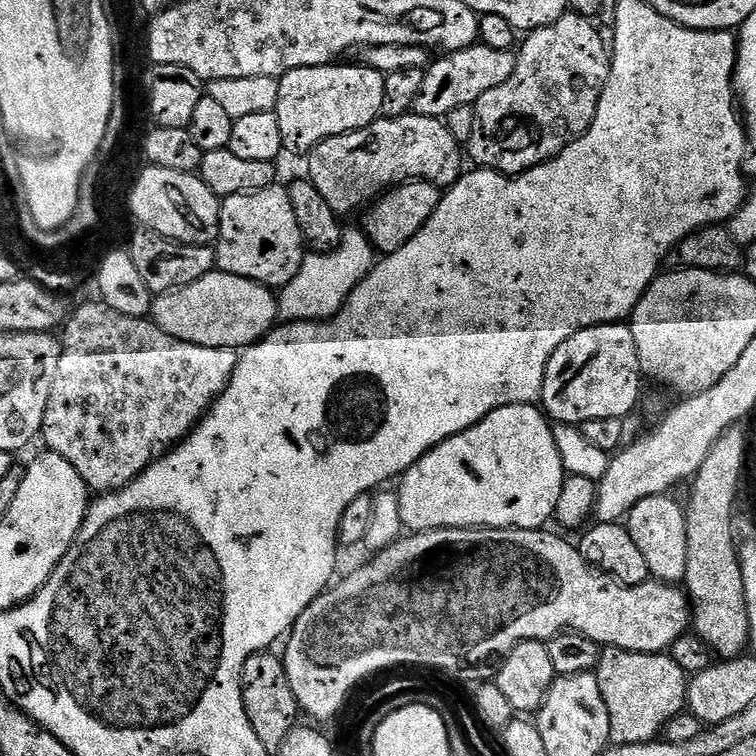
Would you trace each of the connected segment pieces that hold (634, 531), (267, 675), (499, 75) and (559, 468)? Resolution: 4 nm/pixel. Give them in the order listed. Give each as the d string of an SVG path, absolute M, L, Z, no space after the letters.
M671 495L647 496L642 498L629 511L626 517L626 527L630 538L642 555L646 557L648 575L653 580L665 584L679 585L686 574L686 558L688 547L686 546L686 518L685 509L676 500L671 500Z
M265 650L254 654L244 667L244 693L242 702L246 706L246 718L250 718L250 726L254 726L254 734L258 734L258 742L270 754L279 753L282 742L297 727L296 716L301 715L300 703L294 698L294 690L290 690L290 678L286 678L284 661L275 651Z
M479 42L471 48L464 48L461 52L450 52L433 59L429 63L422 82L422 94L418 94L418 102L414 109L417 116L434 116L446 118L458 106L475 105L486 90L494 90L494 86L502 86L510 74L514 74L516 52L494 50L490 46Z
M511 404L496 408L484 420L480 420L473 428L467 428L465 432L459 432L457 436L451 436L435 448L431 448L415 466L408 469L399 477L398 495L402 506L402 522L409 533L429 532L435 528L535 528L543 529L547 520L551 521L556 515L558 497L562 495L562 486L566 479L564 460L560 457L558 446L554 442L552 424L549 417L535 404Z

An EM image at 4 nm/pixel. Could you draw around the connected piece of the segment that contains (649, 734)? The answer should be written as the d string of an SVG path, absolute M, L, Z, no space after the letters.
M604 648L600 653L600 661L596 663L595 673L598 690L602 690L602 702L606 702L606 710L610 710L610 741L613 745L653 743L663 733L666 722L685 711L689 677L682 666L672 660L671 655Z

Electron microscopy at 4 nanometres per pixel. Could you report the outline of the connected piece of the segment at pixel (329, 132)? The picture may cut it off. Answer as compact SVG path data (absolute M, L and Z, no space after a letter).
M344 62L323 64L321 68L299 68L279 77L275 114L282 130L284 152L307 154L326 138L353 132L373 124L382 113L385 73L367 66L351 68Z

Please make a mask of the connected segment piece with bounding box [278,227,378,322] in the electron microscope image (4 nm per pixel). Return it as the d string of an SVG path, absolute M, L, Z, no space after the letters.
M349 227L342 242L333 252L312 252L305 255L302 266L290 282L279 289L278 316L281 321L330 320L340 313L340 307L372 271L378 253L359 227Z

